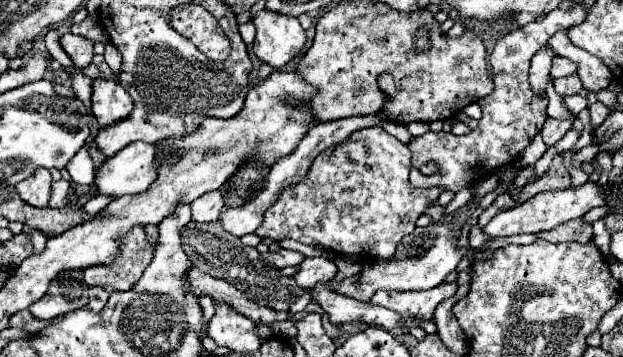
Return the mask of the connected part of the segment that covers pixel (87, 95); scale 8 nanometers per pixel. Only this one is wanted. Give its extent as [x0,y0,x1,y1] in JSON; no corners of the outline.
[73,70,93,110]

